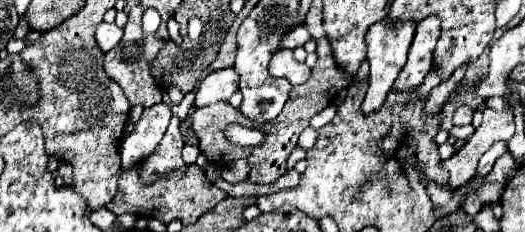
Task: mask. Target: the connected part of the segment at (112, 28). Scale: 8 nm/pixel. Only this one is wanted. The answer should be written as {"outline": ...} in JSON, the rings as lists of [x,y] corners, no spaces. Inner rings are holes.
{"outline":[[[101,22],[95,30],[95,40],[97,40],[97,46],[103,50],[103,52],[109,52],[111,48],[115,48],[115,44],[121,40],[123,36],[123,30],[117,26],[117,24],[107,24],[107,22]]]}

